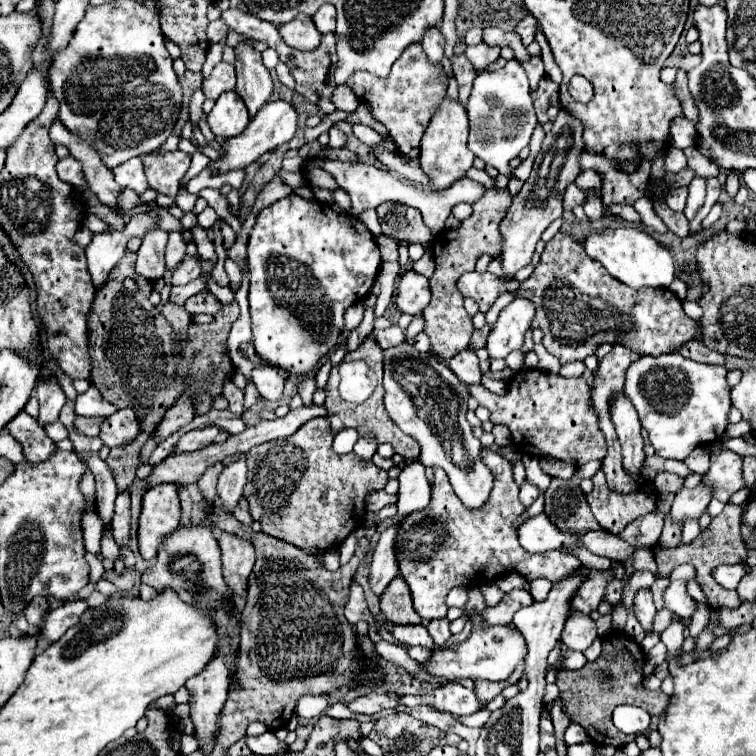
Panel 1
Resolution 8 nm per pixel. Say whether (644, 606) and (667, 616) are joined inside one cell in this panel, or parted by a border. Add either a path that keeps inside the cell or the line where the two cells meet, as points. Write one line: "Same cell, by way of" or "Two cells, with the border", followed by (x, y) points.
Two cells, with the border (652, 633), (653, 621), (656, 617), (658, 610)

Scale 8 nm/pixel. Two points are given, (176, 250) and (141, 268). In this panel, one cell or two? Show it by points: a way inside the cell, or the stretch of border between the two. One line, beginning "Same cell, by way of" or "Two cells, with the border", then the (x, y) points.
Two cells, with the border (167, 268), (165, 261), (165, 249), (168, 243), (169, 233)

